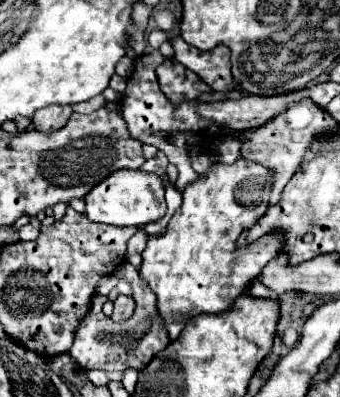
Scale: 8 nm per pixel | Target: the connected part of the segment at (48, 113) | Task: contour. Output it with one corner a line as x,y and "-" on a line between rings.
47,106
43,110
35,112
35,118
31,118
31,124
35,130
49,134
59,130
71,116
71,106

